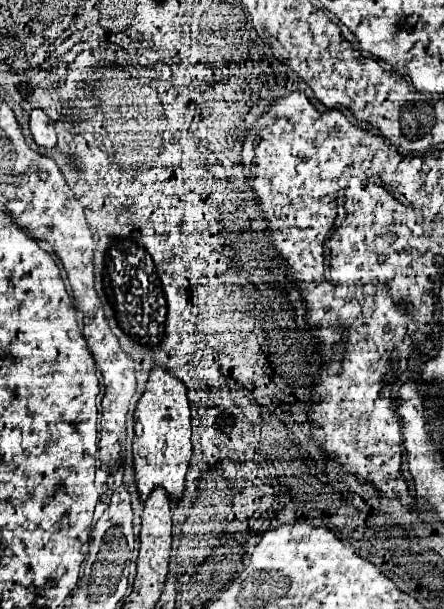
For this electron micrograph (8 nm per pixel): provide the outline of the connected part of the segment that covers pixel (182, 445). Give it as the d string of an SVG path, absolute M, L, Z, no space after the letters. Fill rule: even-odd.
M164 366L152 368L150 370L150 378L146 382L146 390L140 396L138 404L136 404L136 412L134 412L134 468L136 468L136 484L138 484L138 492L142 496L142 500L148 498L148 494L156 488L162 486L166 488L166 492L174 498L178 498L184 490L184 478L186 478L186 470L190 464L190 406L188 406L188 398L186 398L186 386L182 380L178 380L170 370L166 370Z

